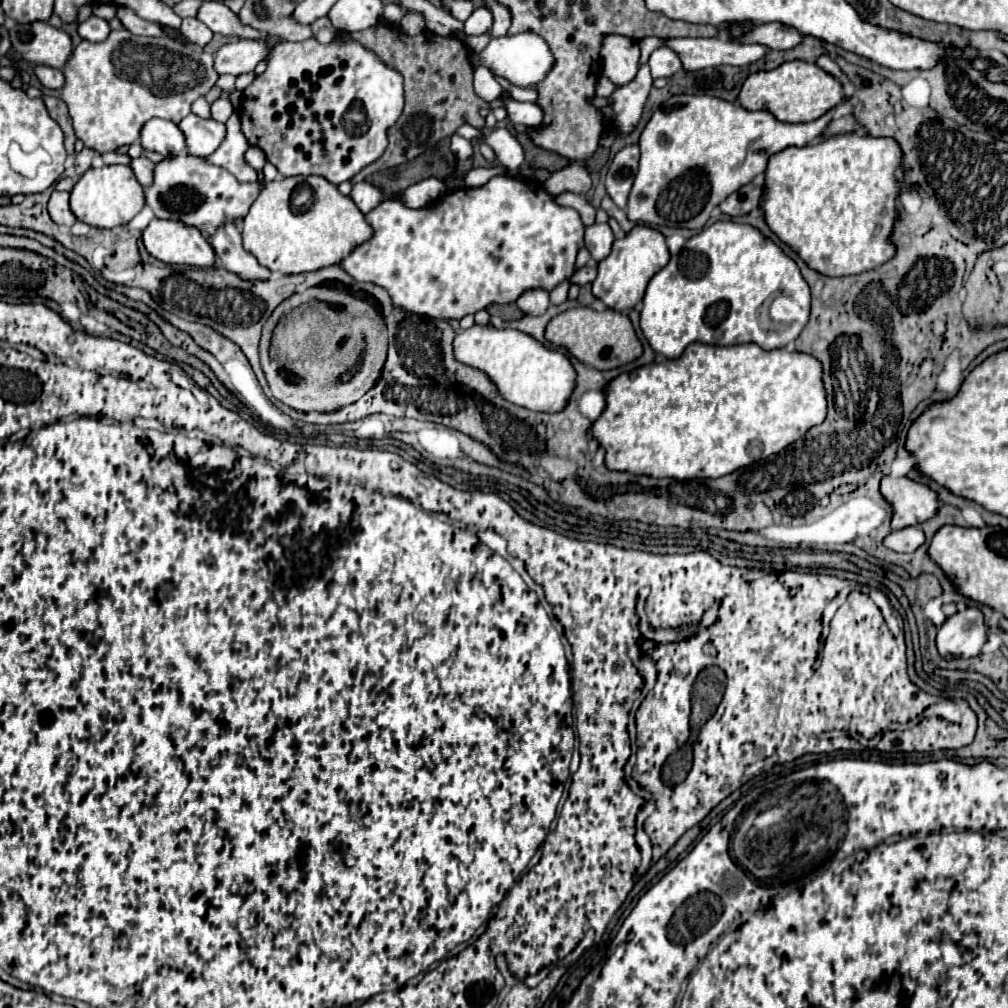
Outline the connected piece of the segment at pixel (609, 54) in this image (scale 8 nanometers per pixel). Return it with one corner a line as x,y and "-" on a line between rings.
610,34
604,38
600,56
602,56
602,76
606,76
614,86
624,86
626,82
634,80
640,66
638,42
626,36

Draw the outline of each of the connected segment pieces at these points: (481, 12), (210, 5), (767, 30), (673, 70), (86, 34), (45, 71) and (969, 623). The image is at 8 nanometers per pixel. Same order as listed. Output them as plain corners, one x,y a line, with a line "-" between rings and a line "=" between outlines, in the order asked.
476,8
470,18
464,22
464,32
468,36
478,36
478,34
484,34
484,32
490,32
490,26
492,26
492,14
488,8
=
204,2
198,12
198,20
202,20
214,34
222,34
222,36
238,36
238,38
266,36
254,30
252,26
242,24
238,14
234,14
228,6
220,2
=
770,22
770,24
756,26
752,32
744,34
738,40
740,42
758,42
772,50
790,50
802,42
802,34
798,30
794,30
792,26
786,26
780,22
=
662,46
656,52
652,52
648,66
652,70
652,78
672,78
672,76
684,72
678,52
670,50
668,46
=
92,16
90,20
86,20
86,22
82,22
82,24
78,26
78,34
80,34
84,40
90,40
90,42
102,42
102,40
106,40
108,34
110,34
110,26
108,26
106,20
=
34,66
34,72
36,72
38,80
42,82
42,86
52,88
52,90
60,90
66,82
62,70
56,70
56,68
50,68
50,66
=
972,606
950,616
938,630
936,646
944,658
978,656
986,642
984,614

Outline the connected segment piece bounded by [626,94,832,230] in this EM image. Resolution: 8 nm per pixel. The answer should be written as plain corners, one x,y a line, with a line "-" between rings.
672,96
668,98
644,126
640,134
640,170
636,174
626,214
632,222
642,224
660,224
672,228
694,228
700,230
712,210
728,198
734,190
742,188
744,184
752,182
758,174
766,172
770,156
782,152
788,146
806,146
816,136
824,132
830,124
832,112
826,112
822,118
804,122
804,124
786,124
774,118
768,110
750,112
740,106
739,101
728,102
714,96

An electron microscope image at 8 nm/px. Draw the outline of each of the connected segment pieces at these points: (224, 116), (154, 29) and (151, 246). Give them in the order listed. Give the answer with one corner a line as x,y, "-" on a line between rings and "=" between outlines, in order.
218,98
212,104
212,118
218,120
218,122
226,122
232,112
234,112
234,106
232,106
232,102
228,98
=
118,8
118,18
122,20
122,24
126,26
126,30
130,30
132,34
140,34
140,36
164,36
164,30
154,24
154,22
146,22
142,18
138,18
132,10
128,8
=
154,218
144,230
142,240
146,250
166,264
210,268
216,260
206,236
184,222

